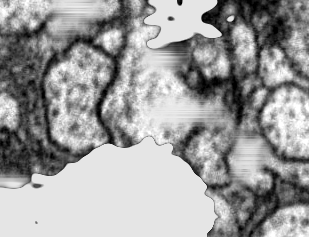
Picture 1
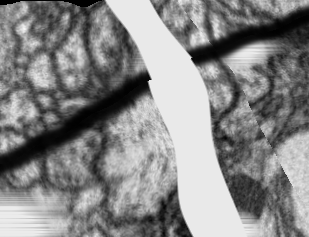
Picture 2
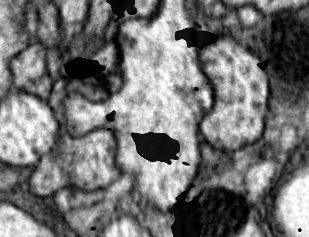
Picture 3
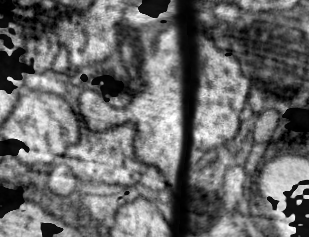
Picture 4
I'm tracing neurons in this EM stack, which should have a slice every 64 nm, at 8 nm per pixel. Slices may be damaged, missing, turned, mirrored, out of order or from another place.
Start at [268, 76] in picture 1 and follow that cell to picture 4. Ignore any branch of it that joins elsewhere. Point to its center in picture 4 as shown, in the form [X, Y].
[48, 45]

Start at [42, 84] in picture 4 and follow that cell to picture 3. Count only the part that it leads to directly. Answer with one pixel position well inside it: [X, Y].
[43, 89]

